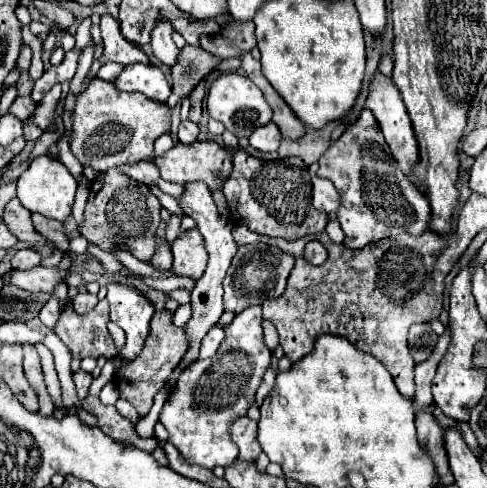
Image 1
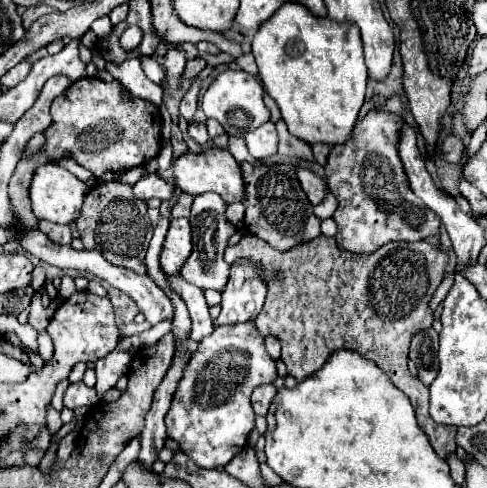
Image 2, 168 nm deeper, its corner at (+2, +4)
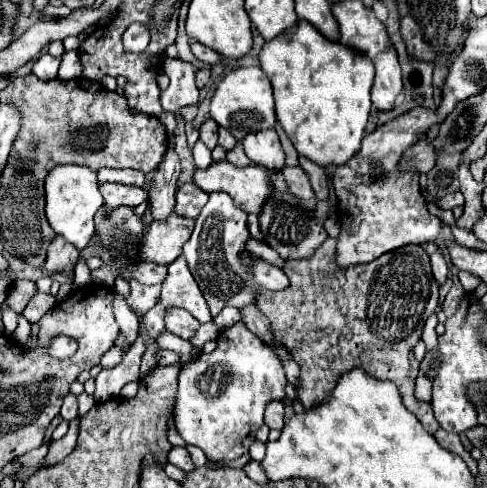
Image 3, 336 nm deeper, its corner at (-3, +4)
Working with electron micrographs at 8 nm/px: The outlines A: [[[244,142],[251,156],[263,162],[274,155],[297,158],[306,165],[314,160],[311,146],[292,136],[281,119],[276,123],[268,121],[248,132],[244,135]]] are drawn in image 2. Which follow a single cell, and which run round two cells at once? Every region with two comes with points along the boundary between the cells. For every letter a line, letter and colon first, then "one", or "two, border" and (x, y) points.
A: two, border (275, 123), (278, 137), (277, 154)

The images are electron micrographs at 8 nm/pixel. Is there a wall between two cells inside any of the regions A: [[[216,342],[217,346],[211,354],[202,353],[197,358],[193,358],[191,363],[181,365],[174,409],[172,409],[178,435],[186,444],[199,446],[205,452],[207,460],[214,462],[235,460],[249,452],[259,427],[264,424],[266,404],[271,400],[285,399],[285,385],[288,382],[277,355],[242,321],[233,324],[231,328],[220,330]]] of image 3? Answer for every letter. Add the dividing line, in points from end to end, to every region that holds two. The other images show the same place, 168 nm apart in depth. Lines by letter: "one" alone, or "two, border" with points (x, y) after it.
A: one

